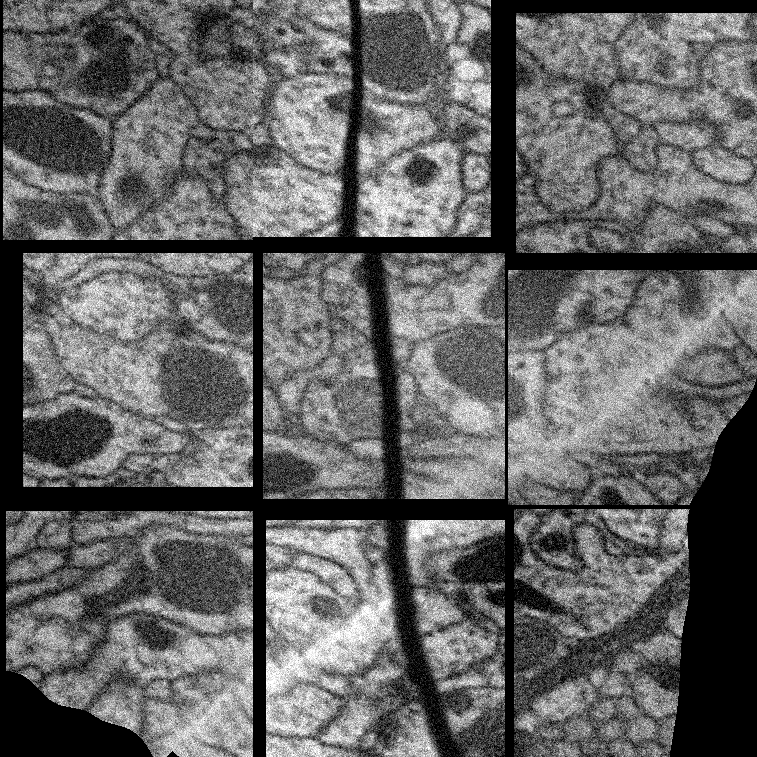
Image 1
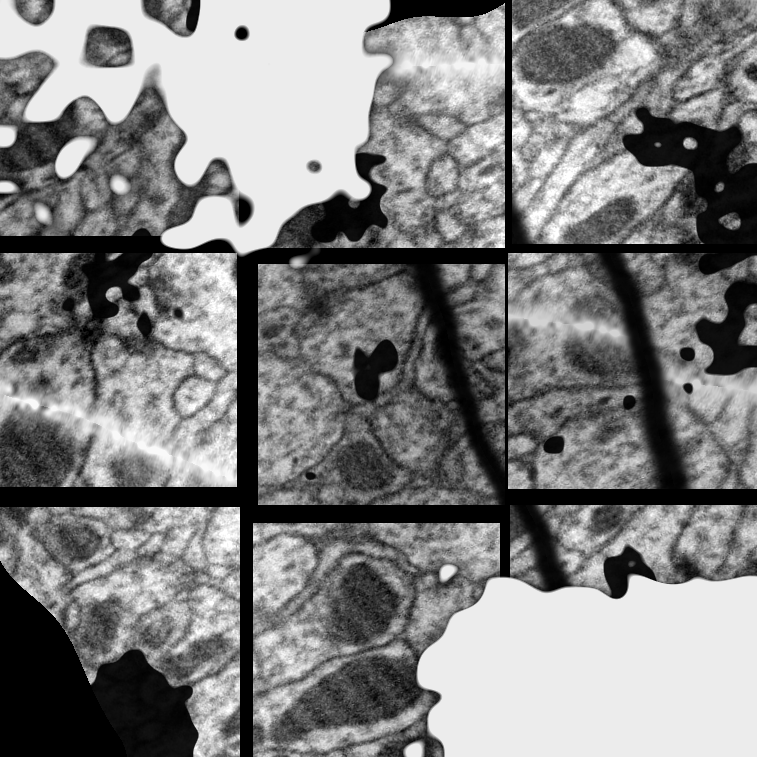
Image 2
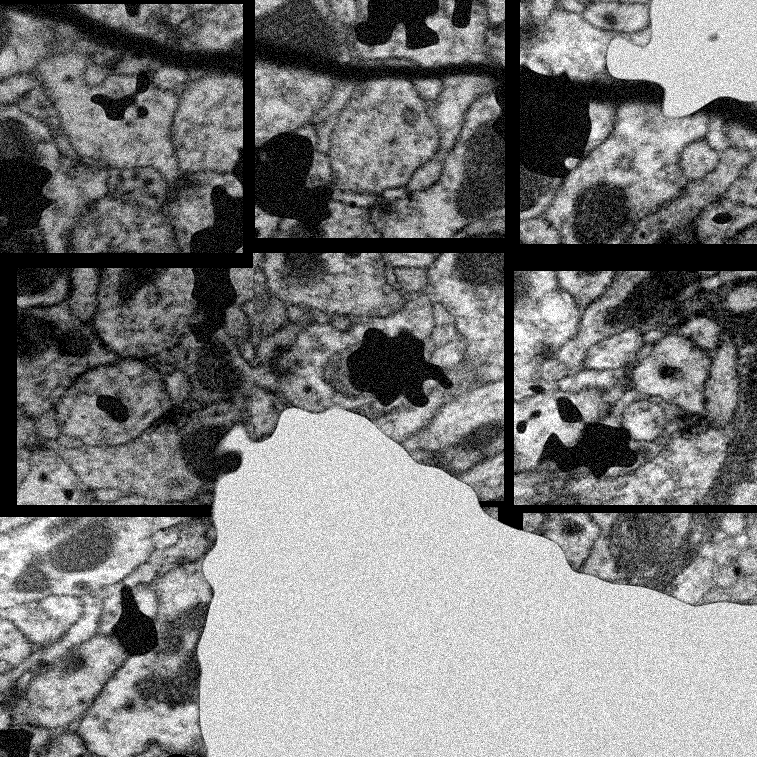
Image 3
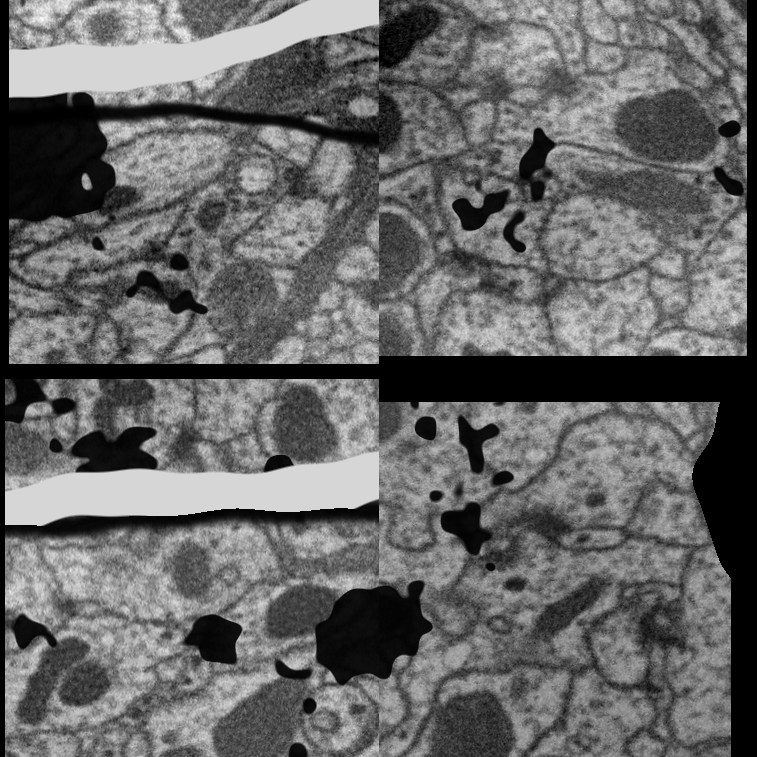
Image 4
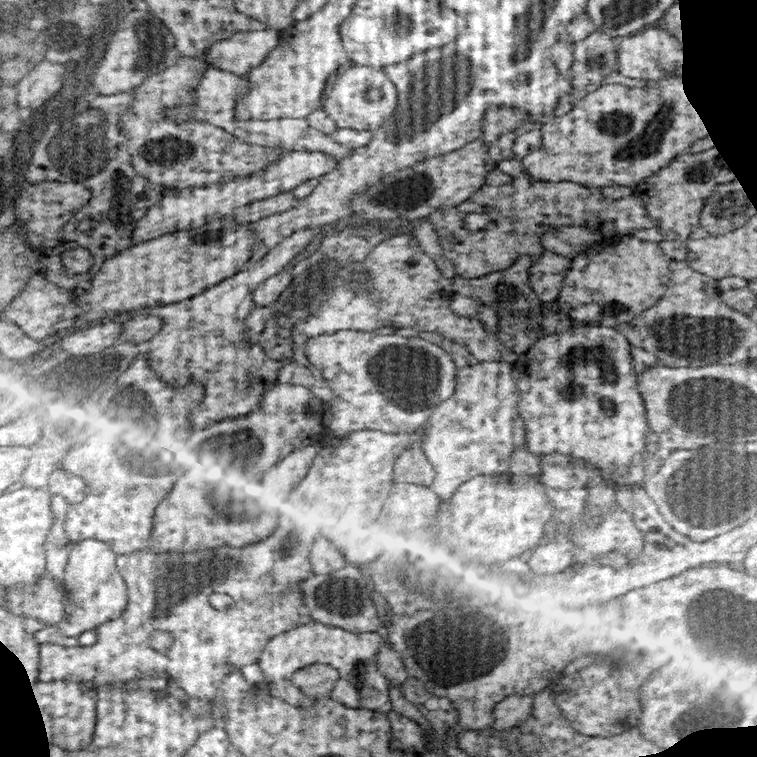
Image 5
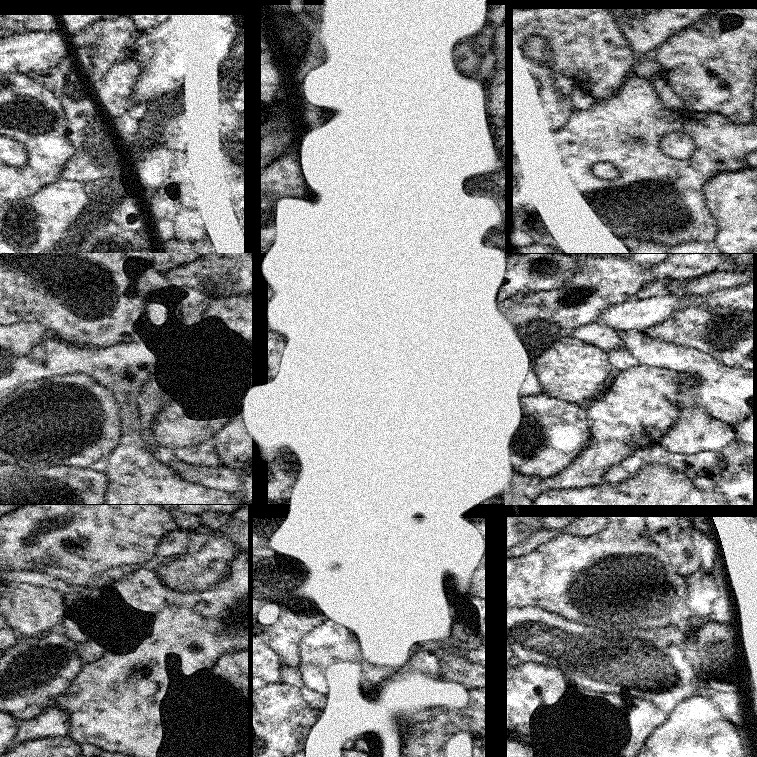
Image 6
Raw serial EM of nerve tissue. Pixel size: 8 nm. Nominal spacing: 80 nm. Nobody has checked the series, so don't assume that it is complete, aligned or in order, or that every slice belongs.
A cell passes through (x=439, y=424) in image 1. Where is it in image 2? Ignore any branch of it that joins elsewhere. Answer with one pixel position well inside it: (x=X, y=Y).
(x=547, y=129)

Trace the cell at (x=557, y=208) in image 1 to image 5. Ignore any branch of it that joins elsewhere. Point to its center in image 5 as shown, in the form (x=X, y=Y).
(x=360, y=685)

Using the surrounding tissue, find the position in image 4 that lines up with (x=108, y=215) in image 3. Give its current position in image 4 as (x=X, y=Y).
(x=482, y=312)

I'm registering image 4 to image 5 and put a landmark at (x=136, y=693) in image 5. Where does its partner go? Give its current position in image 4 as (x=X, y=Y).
(x=589, y=532)

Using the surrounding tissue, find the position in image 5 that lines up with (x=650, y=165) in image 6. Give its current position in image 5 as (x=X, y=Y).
(x=185, y=616)

